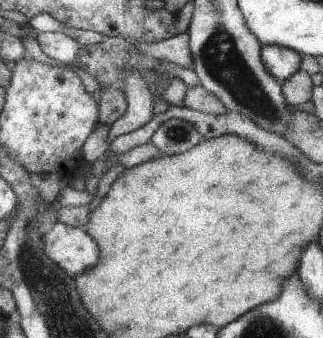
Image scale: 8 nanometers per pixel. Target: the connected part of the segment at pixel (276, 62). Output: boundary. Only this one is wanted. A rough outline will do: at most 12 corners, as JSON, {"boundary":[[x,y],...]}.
{"boundary":[[264,46],[264,66],[286,82],[300,70],[302,55],[281,46]]}

